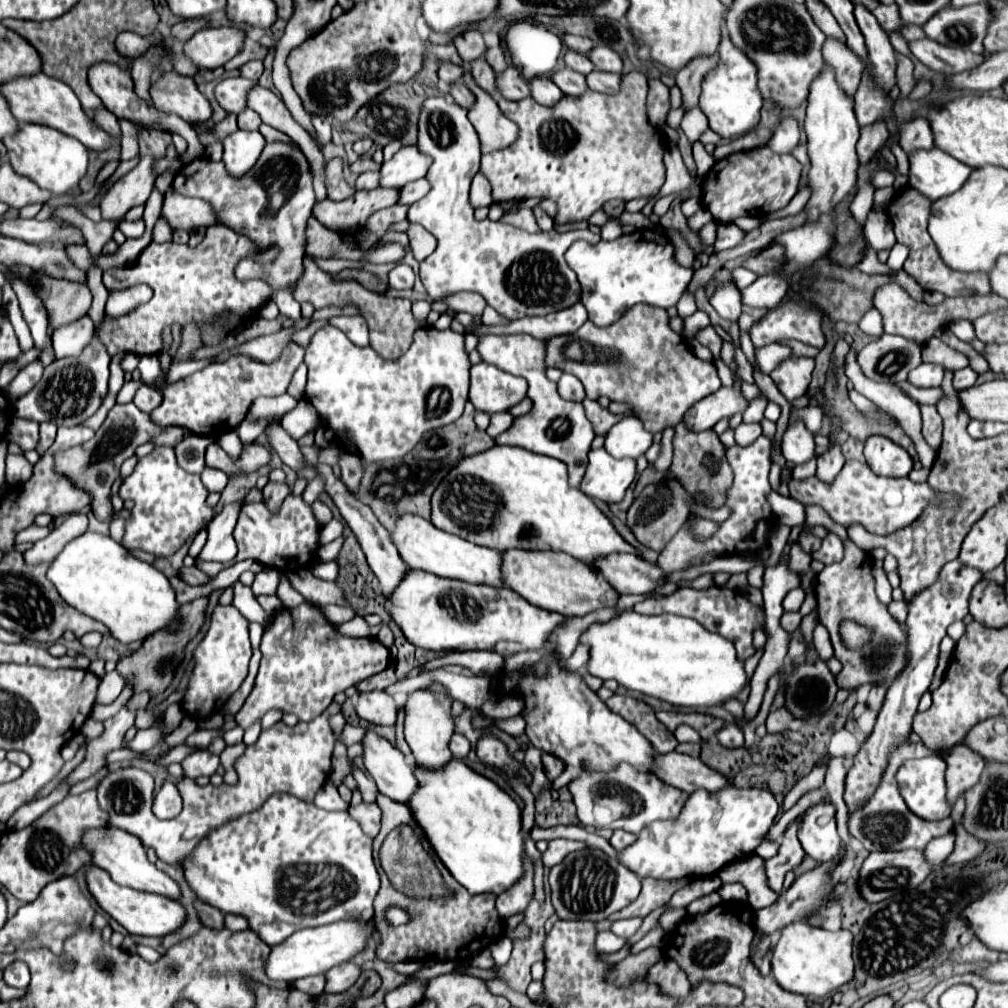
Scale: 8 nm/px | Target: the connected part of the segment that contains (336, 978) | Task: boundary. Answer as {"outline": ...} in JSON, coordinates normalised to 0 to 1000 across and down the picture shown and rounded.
{"outline":[[[340,955],[336,959],[330,959],[322,965],[324,969],[324,977],[322,983],[324,985],[342,985],[358,967],[358,959],[354,959],[352,955]]]}

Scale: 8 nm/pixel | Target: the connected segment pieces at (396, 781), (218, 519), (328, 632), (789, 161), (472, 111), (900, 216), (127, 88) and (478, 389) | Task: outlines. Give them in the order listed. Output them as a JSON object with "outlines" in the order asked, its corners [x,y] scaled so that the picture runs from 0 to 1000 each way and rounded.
{"outlines":[[[[364,723],[360,731],[360,759],[370,771],[376,785],[390,795],[402,797],[414,783],[410,761],[402,755],[400,747],[382,731]]],[[[241,495],[227,499],[221,503],[217,511],[211,513],[211,517],[205,521],[205,539],[197,551],[201,557],[221,557],[227,559],[235,551],[235,541],[231,535],[231,523],[235,519],[237,507],[239,507]]],[[[313,600],[281,604],[263,624],[259,636],[259,662],[253,682],[233,715],[243,723],[269,703],[291,707],[297,715],[316,711],[330,695],[332,688],[342,686],[358,674],[378,668],[386,660],[386,644],[372,632],[342,632]]],[[[761,144],[745,150],[727,152],[711,160],[697,176],[695,203],[713,221],[727,221],[731,215],[761,213],[773,209],[783,203],[783,199],[791,191],[795,168],[795,162],[787,154],[767,152]]],[[[473,84],[467,86],[467,92],[471,94],[471,102],[465,106],[465,120],[475,132],[477,152],[481,154],[507,144],[513,136],[513,126],[499,116],[493,100]]],[[[898,186],[896,189],[892,189],[894,193],[888,193],[886,199],[882,201],[882,205],[878,207],[886,225],[888,225],[888,235],[890,241],[896,241],[902,245],[902,255],[896,263],[896,267],[908,275],[908,279],[918,287],[918,289],[932,289],[938,295],[949,295],[949,293],[979,293],[983,291],[981,279],[977,271],[955,271],[955,269],[945,269],[943,265],[939,265],[936,261],[936,257],[930,251],[930,245],[920,229],[920,219],[922,219],[922,207],[924,207],[924,199],[920,195],[916,195],[910,188],[906,186]]],[[[100,61],[96,64],[90,64],[88,68],[88,84],[90,88],[100,96],[102,104],[112,110],[112,114],[116,114],[118,118],[128,118],[128,120],[136,120],[136,122],[142,122],[150,128],[160,128],[160,130],[170,130],[170,132],[178,132],[182,134],[182,138],[188,142],[188,148],[186,152],[182,154],[182,162],[189,162],[193,160],[195,156],[201,156],[201,142],[197,140],[195,132],[189,128],[188,122],[184,122],[180,116],[174,116],[174,114],[164,114],[164,112],[158,112],[156,108],[148,106],[142,98],[138,98],[132,90],[132,78],[128,74],[128,68],[122,68],[120,64],[116,63],[108,63],[108,61]]],[[[477,358],[475,362],[467,364],[467,384],[465,384],[465,398],[473,408],[479,410],[495,410],[503,408],[511,400],[515,400],[523,392],[521,378],[517,374],[499,370]]]]}

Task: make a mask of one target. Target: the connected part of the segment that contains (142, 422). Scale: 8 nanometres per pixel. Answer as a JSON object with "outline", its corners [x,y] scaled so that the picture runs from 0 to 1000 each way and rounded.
{"outline":[[[124,400],[124,402],[112,404],[90,438],[86,438],[84,441],[76,441],[72,445],[66,445],[63,449],[57,449],[57,465],[61,469],[64,469],[66,473],[70,473],[70,477],[74,477],[74,481],[78,481],[80,485],[90,487],[90,491],[94,493],[90,503],[92,503],[92,509],[98,517],[110,517],[112,503],[108,497],[108,489],[110,489],[112,477],[118,471],[120,459],[124,455],[132,453],[134,445],[138,441],[148,439],[160,428],[162,428],[160,422],[156,422],[146,410],[138,408],[134,404],[134,400]]]}

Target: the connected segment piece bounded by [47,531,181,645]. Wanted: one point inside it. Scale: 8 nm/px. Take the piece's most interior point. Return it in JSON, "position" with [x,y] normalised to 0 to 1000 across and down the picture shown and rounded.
{"position":[131,594]}

